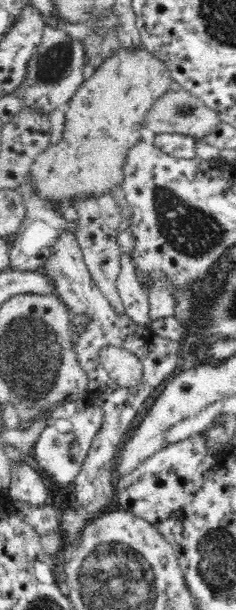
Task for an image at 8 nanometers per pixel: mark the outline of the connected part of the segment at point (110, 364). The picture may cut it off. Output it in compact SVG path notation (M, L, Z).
M103 346L99 352L100 362L110 378L121 387L137 385L144 374L139 358L117 346Z

